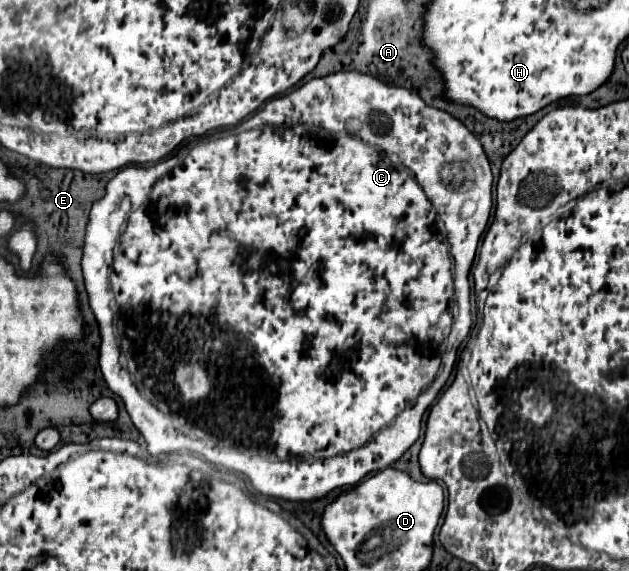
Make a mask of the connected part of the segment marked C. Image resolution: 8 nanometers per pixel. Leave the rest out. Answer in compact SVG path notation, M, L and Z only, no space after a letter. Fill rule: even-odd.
M355 70L335 72L325 78L313 78L303 86L281 94L281 98L271 98L249 120L233 128L225 128L217 134L207 134L191 144L183 144L179 152L165 162L153 166L121 168L117 176L107 184L105 196L97 200L91 208L81 266L89 306L94 316L97 316L103 340L99 348L101 372L107 386L125 402L125 408L135 428L147 440L149 454L173 454L179 448L191 450L191 440L203 440L215 452L215 460L211 458L213 464L223 466L231 472L241 472L251 480L257 492L285 500L323 498L335 488L355 486L361 482L363 476L379 472L381 468L387 468L389 464L399 460L401 454L419 438L423 414L445 386L457 356L457 348L472 327L471 287L467 282L467 272L473 264L481 234L491 214L491 184L493 174L481 142L463 126L461 120L445 110L427 106L415 92L407 88L387 86L377 78ZM325 130L345 130L345 136L333 136L333 132ZM465 160L473 168L473 186L447 188L447 184L441 180L441 168L445 164ZM455 300L457 314L451 328ZM115 312L117 320L121 320L121 336L113 322ZM447 342L451 346L449 352L445 352ZM135 346L141 346L143 354L139 354L137 358L137 374L131 380L129 372L121 366L119 356L121 350L135 350ZM431 384L437 384L437 390L429 388Z

